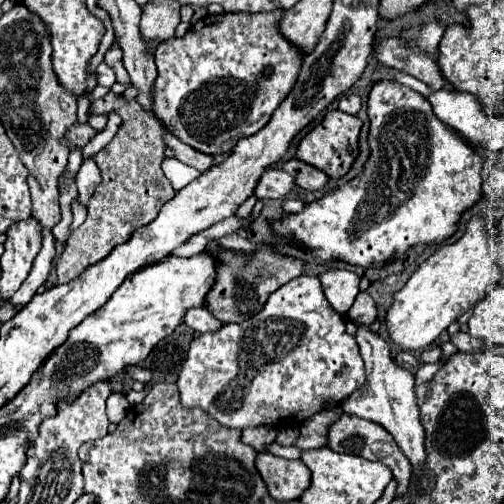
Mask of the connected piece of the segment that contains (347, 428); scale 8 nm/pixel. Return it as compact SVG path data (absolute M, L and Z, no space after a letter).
M343 414L331 426L331 440L329 440L327 446L331 446L331 450L337 450L337 452L347 452L347 454L357 454L357 456L363 454L363 458L367 458L367 460L375 460L375 462L381 462L381 464L389 466L391 472L393 472L393 478L399 482L397 498L407 492L409 478L411 478L411 464L409 464L407 456L399 450L399 446L395 446L393 436L383 426L379 426L379 424L371 422L371 420L363 420L359 416Z

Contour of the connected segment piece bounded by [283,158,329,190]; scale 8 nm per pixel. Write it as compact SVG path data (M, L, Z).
M297 158L285 162L283 170L289 172L295 178L297 186L301 186L303 190L319 190L329 180L329 176L325 172L321 172L315 166L309 166L309 164L305 164L305 162L297 160Z

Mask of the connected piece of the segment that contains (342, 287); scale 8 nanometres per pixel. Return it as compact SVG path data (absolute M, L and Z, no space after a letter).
M331 268L319 274L323 292L329 300L329 304L339 312L345 314L349 306L353 304L355 296L359 294L359 276L351 270L341 270L341 268Z

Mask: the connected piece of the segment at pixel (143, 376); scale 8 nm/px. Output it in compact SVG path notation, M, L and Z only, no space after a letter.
M131 366L131 368L127 368L127 372L129 372L131 378L137 380L137 382L147 384L147 382L151 380L151 370L149 370L149 368L143 368L143 366Z

